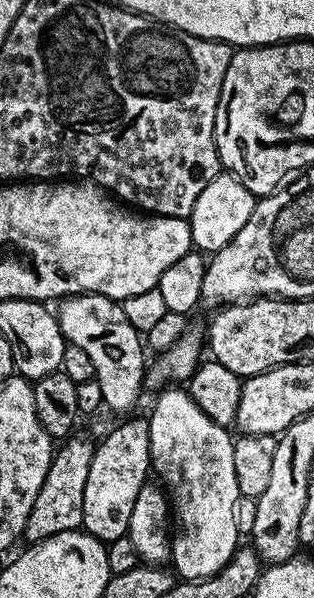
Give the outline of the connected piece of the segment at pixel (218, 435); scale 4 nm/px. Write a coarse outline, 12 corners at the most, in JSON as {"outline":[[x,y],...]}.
{"outline":[[170,385],[148,414],[182,581],[240,546],[234,439]]}

